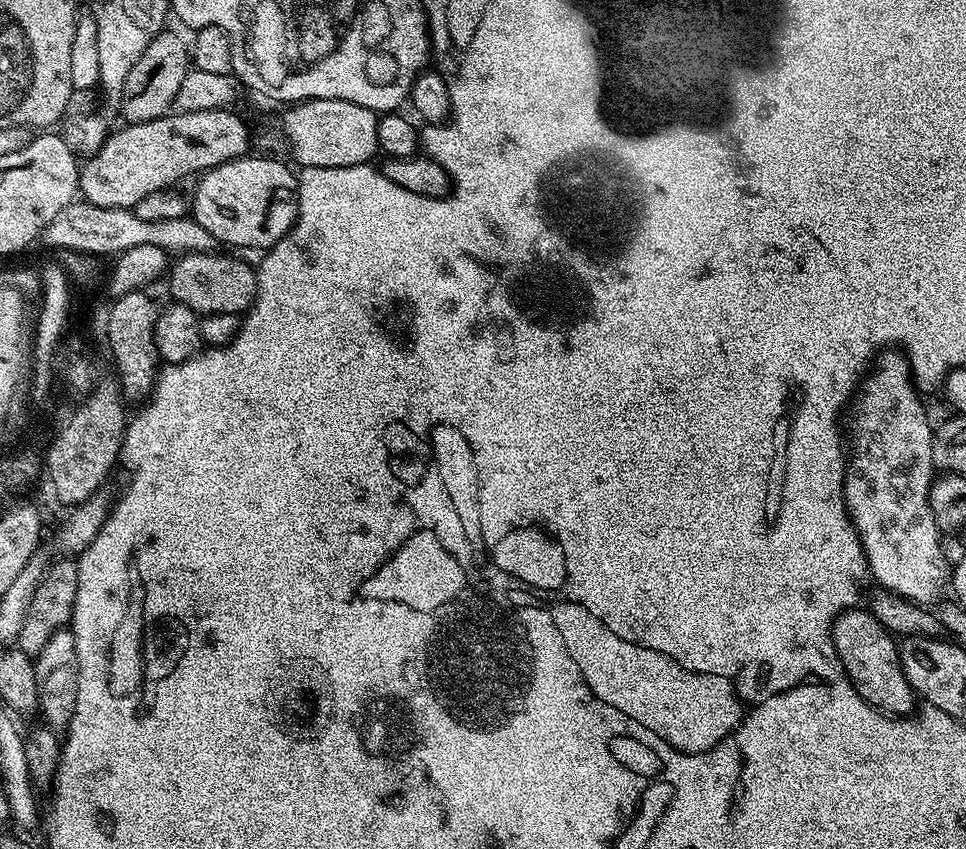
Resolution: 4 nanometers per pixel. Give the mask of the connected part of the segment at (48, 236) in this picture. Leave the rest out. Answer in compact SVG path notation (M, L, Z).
M73 202L64 207L50 226L42 233L43 243L48 243L52 250L68 249L70 251L89 252L103 258L112 258L117 254L130 250L134 246L158 246L166 254L187 254L189 252L211 252L217 247L214 239L198 222L191 218L174 218L173 220L143 220L138 218L135 211L126 208L103 208L87 202Z

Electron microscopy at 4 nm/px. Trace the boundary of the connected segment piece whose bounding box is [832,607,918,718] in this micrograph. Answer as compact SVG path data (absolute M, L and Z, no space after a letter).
M863 607L852 608L840 613L832 623L832 641L838 650L848 679L856 685L856 693L873 708L893 718L908 718L918 705L916 691L900 668L900 649L891 632Z

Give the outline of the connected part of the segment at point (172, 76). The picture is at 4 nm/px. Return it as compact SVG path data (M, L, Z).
M171 30L159 32L154 42L146 46L142 58L138 58L134 66L130 66L130 74L126 74L124 93L118 101L120 112L125 116L123 119L130 124L141 124L169 115L170 109L176 103L178 90L182 86L182 78L186 78L189 70L190 48L186 40Z

